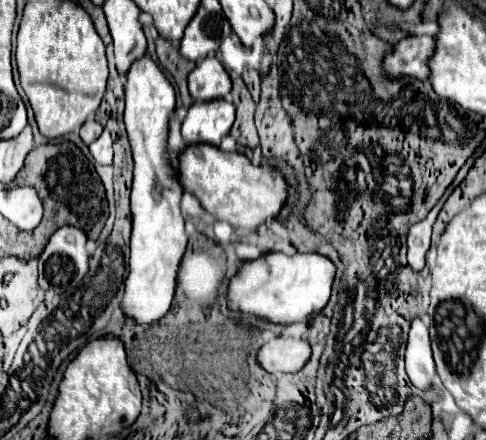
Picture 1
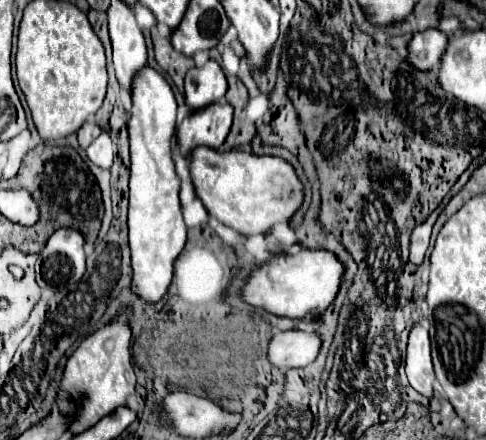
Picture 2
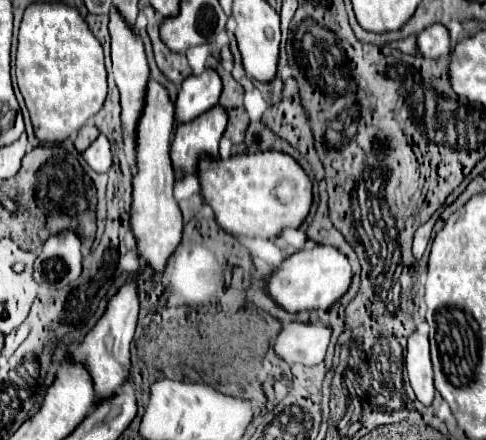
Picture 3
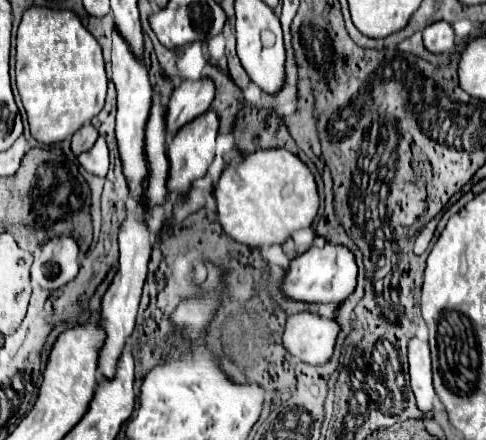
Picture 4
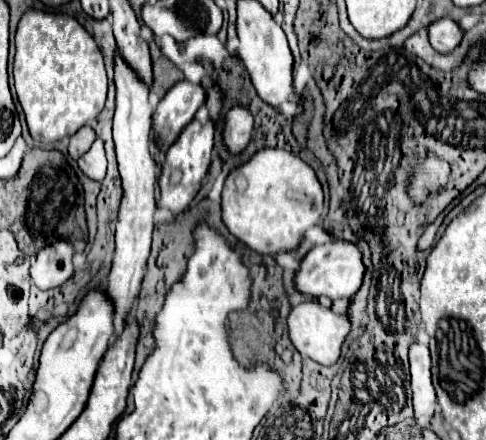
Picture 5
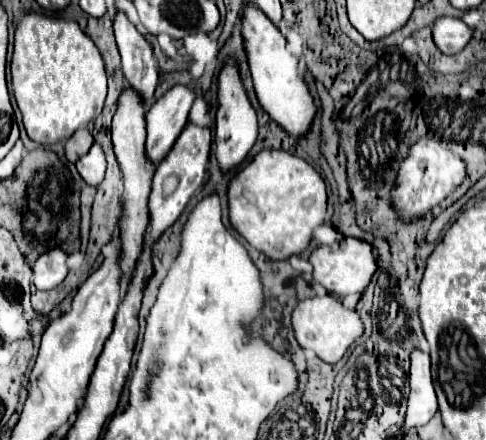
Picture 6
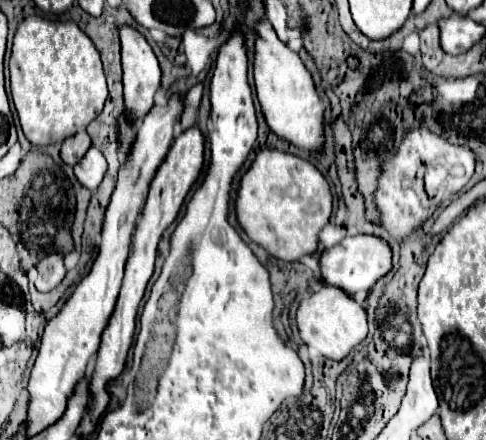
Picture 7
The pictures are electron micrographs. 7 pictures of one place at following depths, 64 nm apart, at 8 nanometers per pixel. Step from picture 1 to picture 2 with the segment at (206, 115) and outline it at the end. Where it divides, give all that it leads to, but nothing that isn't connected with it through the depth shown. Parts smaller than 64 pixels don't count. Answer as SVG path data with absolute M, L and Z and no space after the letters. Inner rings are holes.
M224 100L214 102L208 108L194 112L192 116L186 116L176 126L180 154L184 158L190 158L196 146L208 146L212 150L218 150L224 144L230 126L232 126L232 106Z

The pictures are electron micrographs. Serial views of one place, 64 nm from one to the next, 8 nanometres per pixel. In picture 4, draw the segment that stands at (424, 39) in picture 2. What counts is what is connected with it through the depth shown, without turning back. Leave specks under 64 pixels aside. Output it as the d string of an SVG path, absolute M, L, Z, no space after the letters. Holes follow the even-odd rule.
M436 22L436 24L430 24L428 28L424 28L424 46L434 52L434 54L442 54L442 52L448 52L452 50L456 44L456 36L454 36L454 30L448 22Z

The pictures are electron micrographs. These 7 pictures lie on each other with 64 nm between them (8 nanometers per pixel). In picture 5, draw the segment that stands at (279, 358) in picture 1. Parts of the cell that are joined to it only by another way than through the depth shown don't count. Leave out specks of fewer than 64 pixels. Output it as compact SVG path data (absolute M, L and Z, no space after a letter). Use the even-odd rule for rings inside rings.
M306 300L292 308L292 312L288 316L288 332L290 332L290 340L292 340L294 348L302 356L308 356L324 366L332 366L338 362L342 344L346 342L348 334L352 332L352 322L350 322L348 314L336 314L332 310L332 306L326 306L318 300Z

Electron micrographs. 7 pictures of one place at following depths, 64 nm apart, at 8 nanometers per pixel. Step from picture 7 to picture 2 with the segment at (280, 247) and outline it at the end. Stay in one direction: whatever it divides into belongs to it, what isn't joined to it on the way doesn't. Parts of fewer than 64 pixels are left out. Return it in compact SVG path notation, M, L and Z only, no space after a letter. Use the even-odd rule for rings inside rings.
M200 146L190 154L190 174L210 216L246 236L266 236L274 224L290 224L304 202L304 184L294 166L280 156L254 156L242 150L218 152Z

